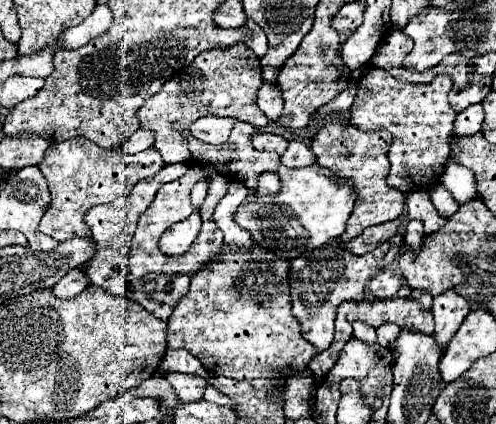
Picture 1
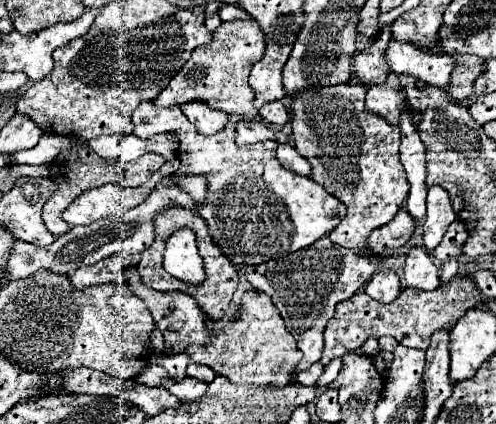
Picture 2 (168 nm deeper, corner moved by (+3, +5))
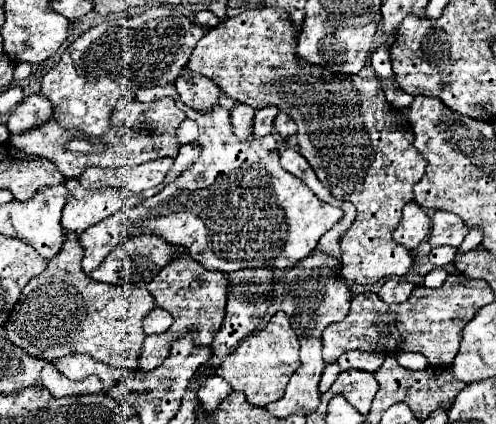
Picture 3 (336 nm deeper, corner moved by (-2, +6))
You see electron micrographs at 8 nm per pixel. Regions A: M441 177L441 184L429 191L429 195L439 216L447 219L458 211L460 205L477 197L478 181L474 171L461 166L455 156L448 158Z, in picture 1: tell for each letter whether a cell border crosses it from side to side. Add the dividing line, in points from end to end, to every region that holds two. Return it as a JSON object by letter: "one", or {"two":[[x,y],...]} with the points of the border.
{"A":{"two":[[441,183],[449,194],[459,205]]}}

